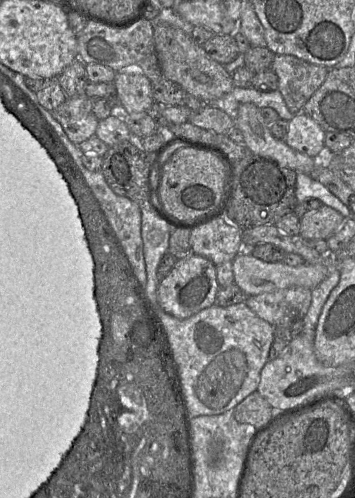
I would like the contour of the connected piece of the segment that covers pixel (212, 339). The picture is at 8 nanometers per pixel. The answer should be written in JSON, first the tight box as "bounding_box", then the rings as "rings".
{"bounding_box":[141,203,275,418],"rings":[[[147,203],[141,204],[141,209],[141,236],[147,271],[147,299],[158,315],[166,334],[171,356],[176,366],[186,414],[189,418],[193,418],[200,415],[219,415],[232,411],[243,399],[257,391],[261,370],[269,361],[269,352],[275,336],[275,326],[257,316],[245,302],[227,307],[214,304],[192,317],[184,319],[166,313],[160,307],[157,299],[157,289],[160,282],[157,269],[162,257],[168,252],[169,239],[173,229],[158,217]]]}

